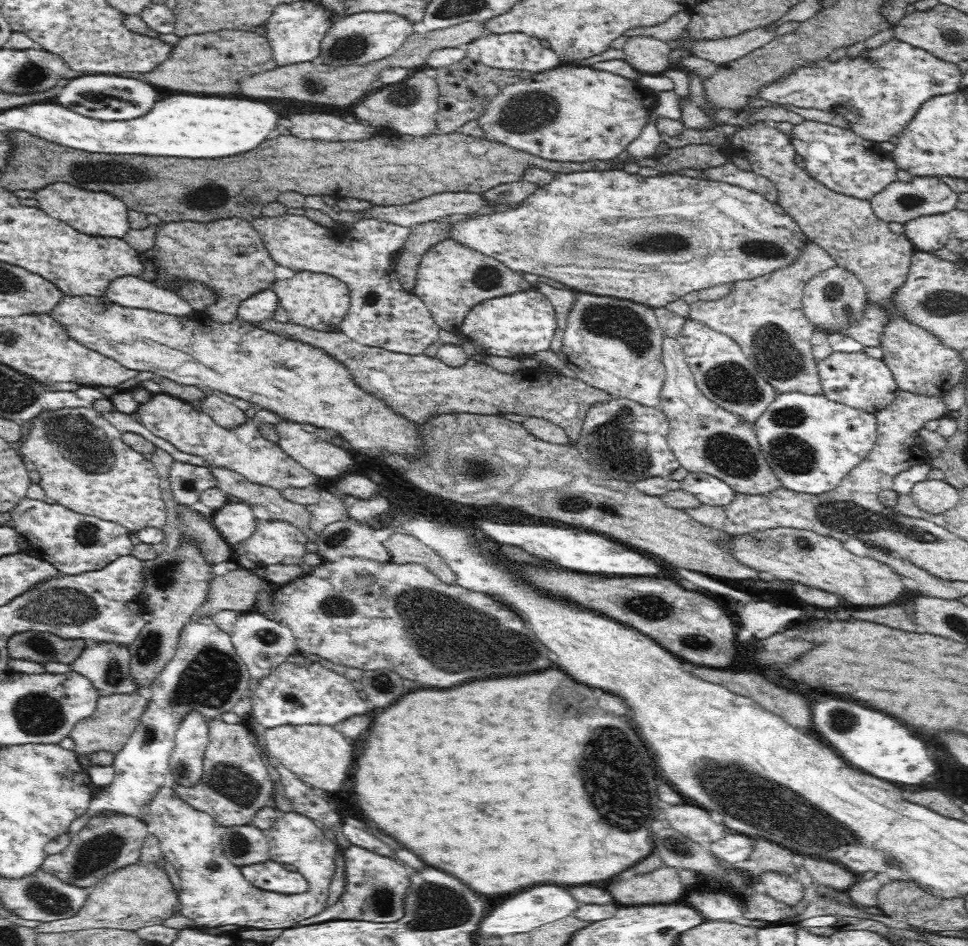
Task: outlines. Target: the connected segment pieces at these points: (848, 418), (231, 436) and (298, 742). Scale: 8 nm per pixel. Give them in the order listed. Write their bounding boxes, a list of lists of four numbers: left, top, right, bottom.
[[753,391,878,495],[137,392,318,491],[262,725,354,792]]

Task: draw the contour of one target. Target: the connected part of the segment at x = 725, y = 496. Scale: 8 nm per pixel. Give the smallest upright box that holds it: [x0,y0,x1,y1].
[679,472,736,506]

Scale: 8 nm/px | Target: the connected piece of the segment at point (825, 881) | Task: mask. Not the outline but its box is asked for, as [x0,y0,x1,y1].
[802,857,859,892]

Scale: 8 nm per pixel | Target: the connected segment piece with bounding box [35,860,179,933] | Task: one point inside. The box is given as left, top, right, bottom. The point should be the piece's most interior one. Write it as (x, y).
(139, 895)

